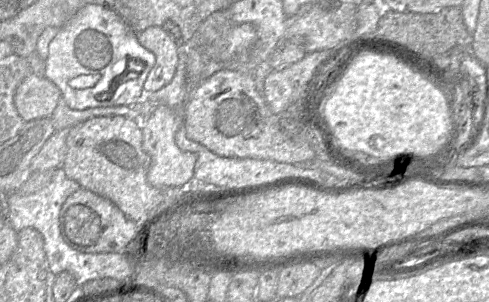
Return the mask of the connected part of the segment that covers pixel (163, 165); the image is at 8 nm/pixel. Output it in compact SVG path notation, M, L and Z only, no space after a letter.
M160 105L155 108L148 117L141 120L142 146L150 156L151 164L147 173L147 181L153 187L165 189L186 185L194 177L194 167L197 160L196 154L182 151L175 142L177 130L184 125L184 110L175 113L169 107Z

